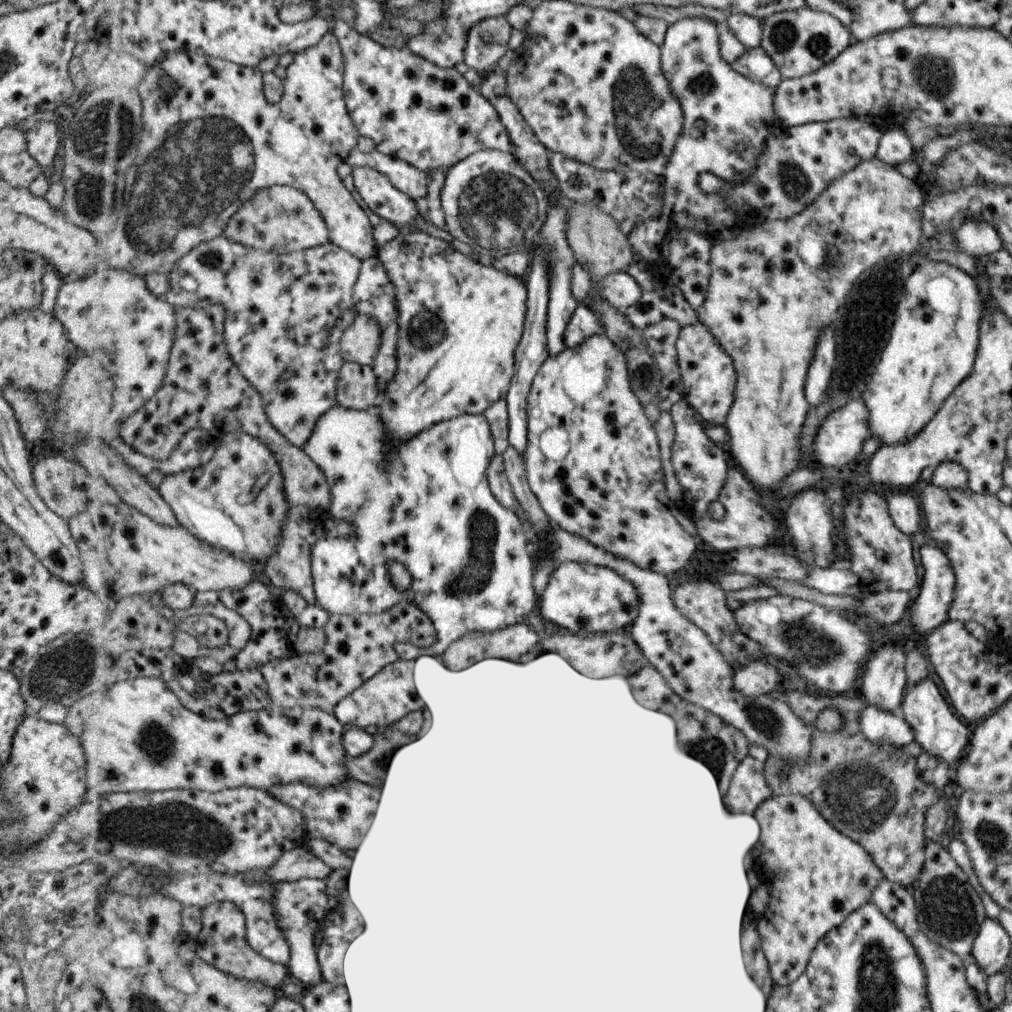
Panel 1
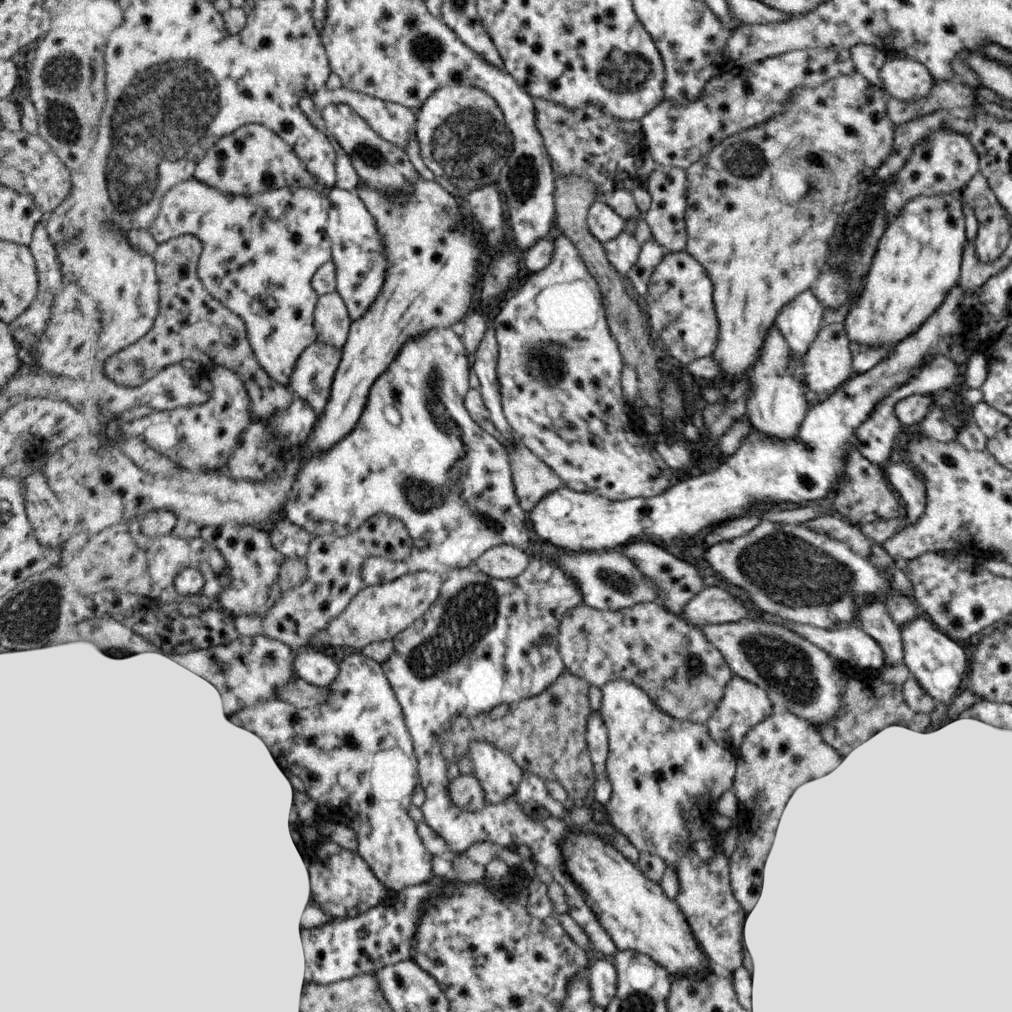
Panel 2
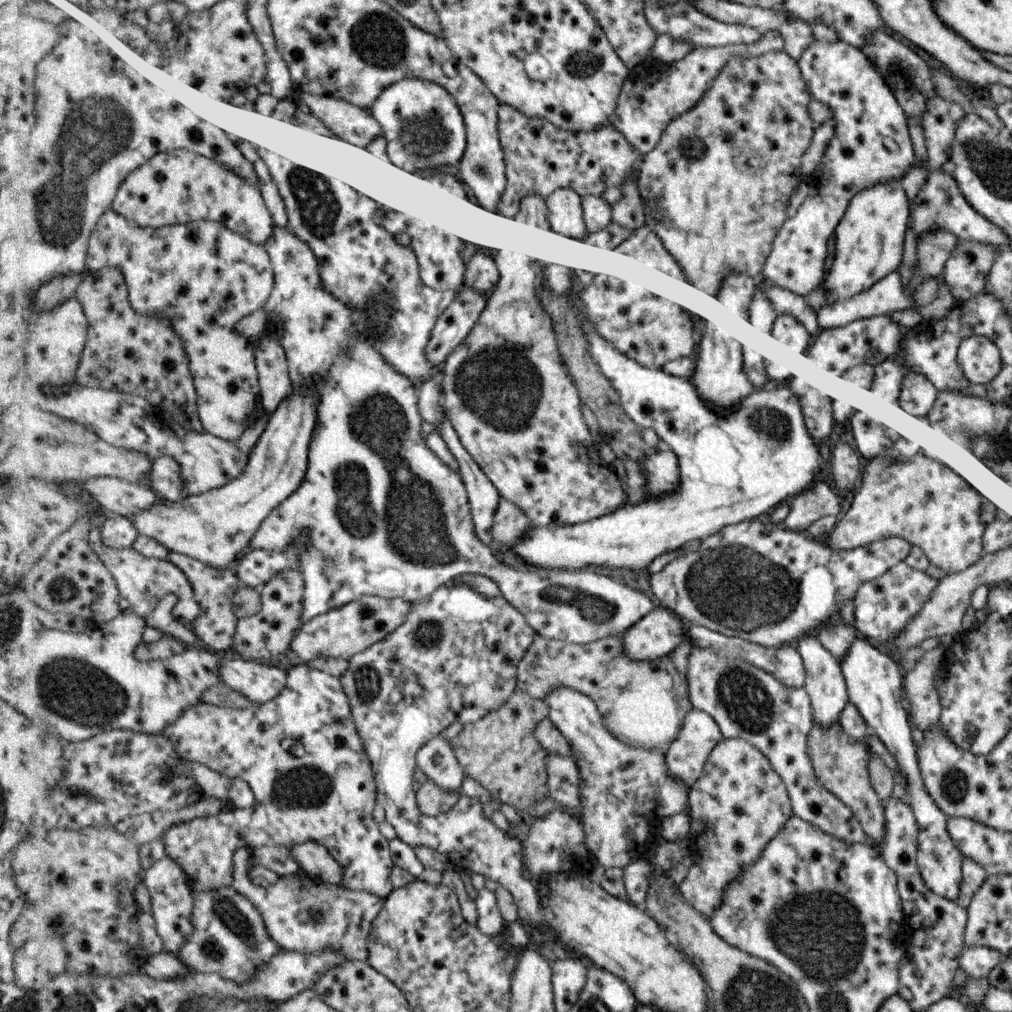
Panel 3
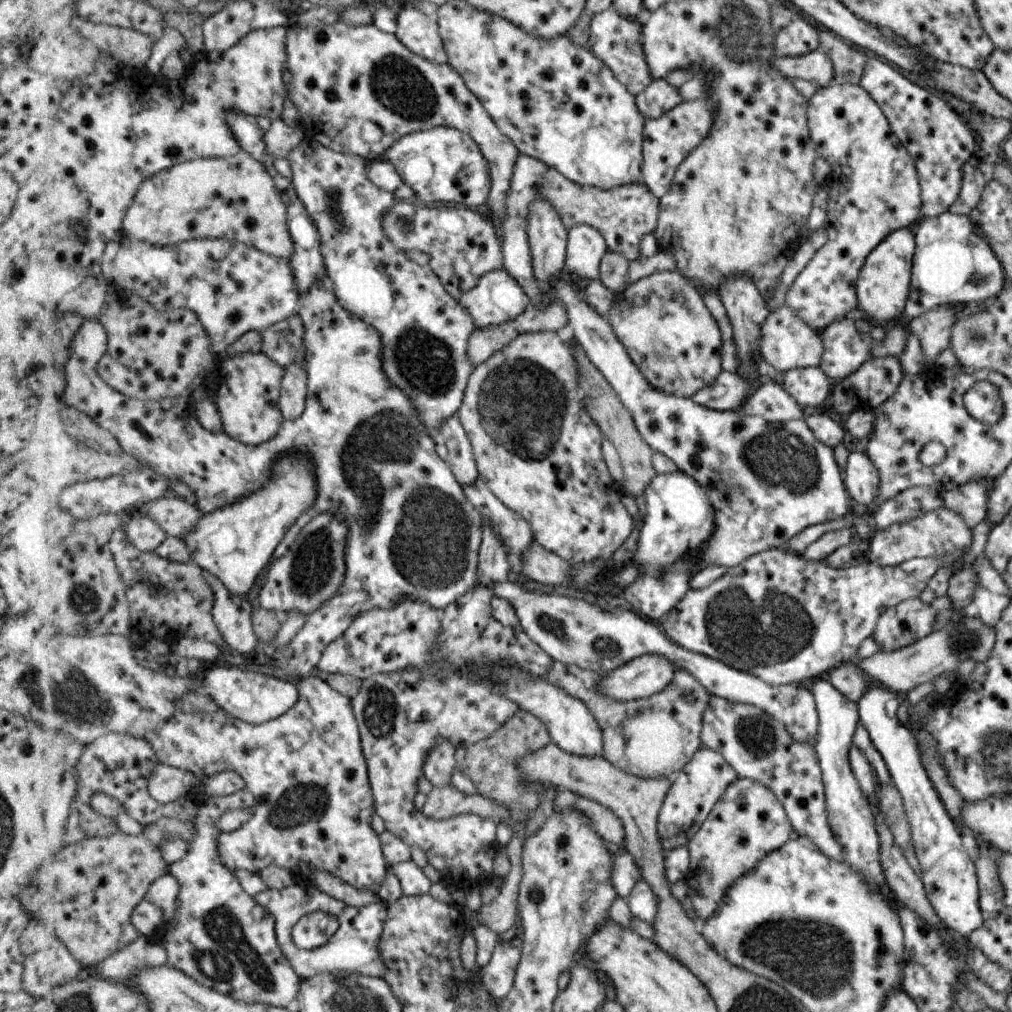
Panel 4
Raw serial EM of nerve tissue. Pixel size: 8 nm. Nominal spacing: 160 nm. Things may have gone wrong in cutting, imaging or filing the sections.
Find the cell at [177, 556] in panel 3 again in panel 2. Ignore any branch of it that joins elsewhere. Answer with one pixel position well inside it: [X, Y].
[255, 566]

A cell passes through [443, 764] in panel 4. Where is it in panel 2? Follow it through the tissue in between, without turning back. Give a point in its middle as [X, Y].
[501, 777]

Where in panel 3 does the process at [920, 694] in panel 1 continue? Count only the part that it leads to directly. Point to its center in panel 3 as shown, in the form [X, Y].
[874, 683]

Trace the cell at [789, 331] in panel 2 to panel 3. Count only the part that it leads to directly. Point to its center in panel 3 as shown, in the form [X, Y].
[762, 314]

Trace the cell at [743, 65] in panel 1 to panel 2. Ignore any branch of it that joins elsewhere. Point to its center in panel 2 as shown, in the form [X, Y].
[745, 10]

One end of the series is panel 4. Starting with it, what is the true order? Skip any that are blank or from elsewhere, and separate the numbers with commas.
4, 3, 2, 1

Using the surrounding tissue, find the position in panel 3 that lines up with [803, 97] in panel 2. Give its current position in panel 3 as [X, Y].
[747, 89]

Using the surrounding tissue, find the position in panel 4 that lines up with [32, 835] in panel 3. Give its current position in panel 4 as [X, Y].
[40, 849]

